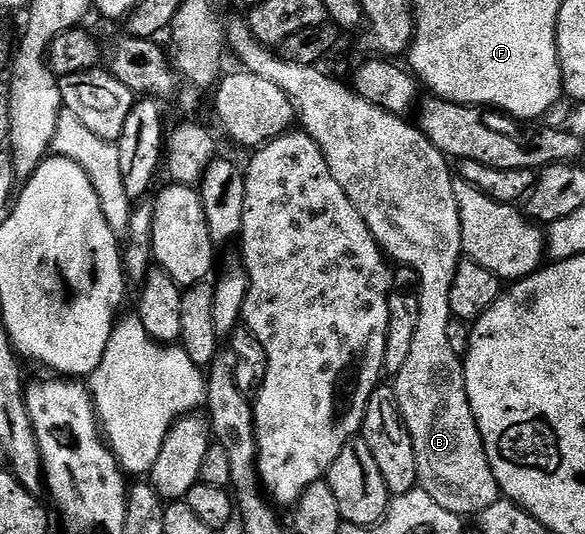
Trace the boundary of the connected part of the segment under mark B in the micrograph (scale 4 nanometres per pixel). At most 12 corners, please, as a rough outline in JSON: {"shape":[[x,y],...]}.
{"shape":[[260,43],[382,252],[417,274],[392,388],[420,490],[462,517],[501,486],[447,341],[463,261],[450,160],[408,118]]}

